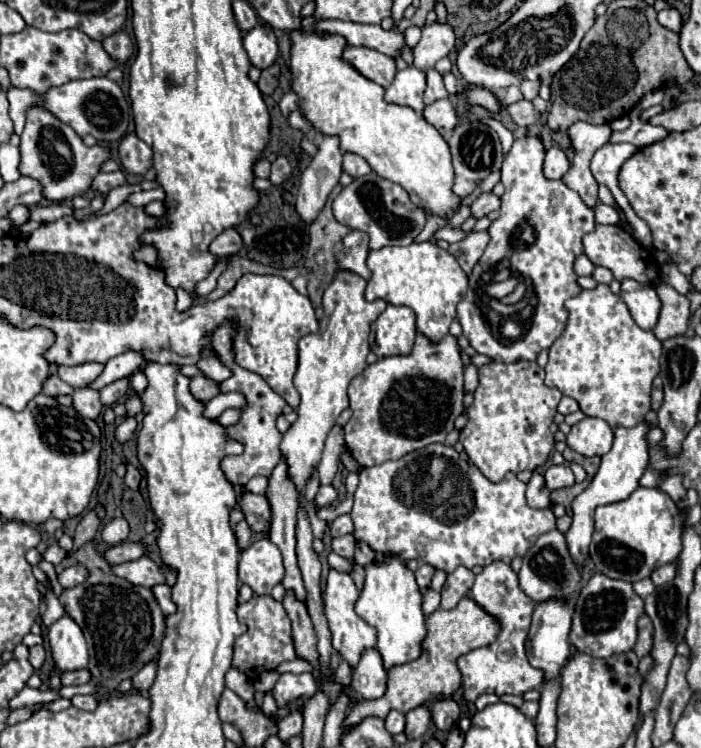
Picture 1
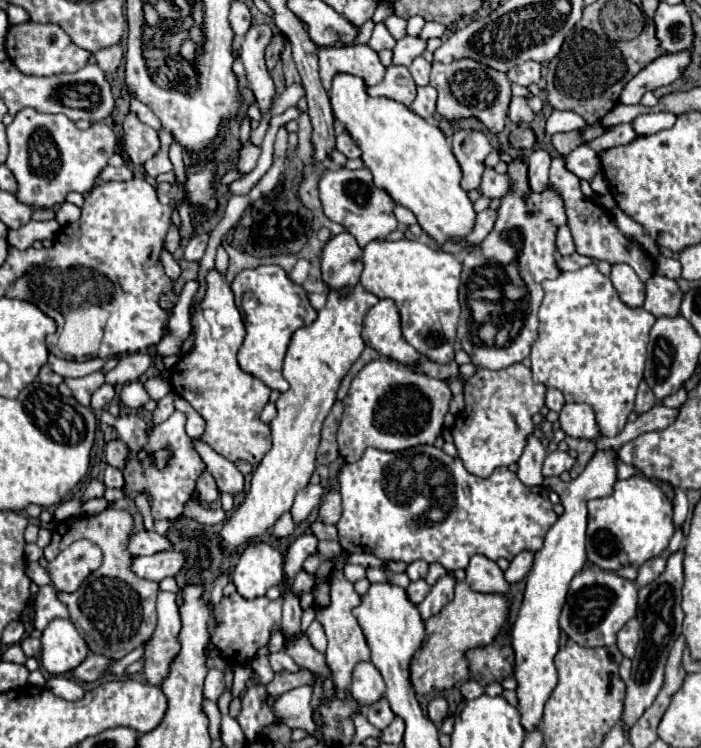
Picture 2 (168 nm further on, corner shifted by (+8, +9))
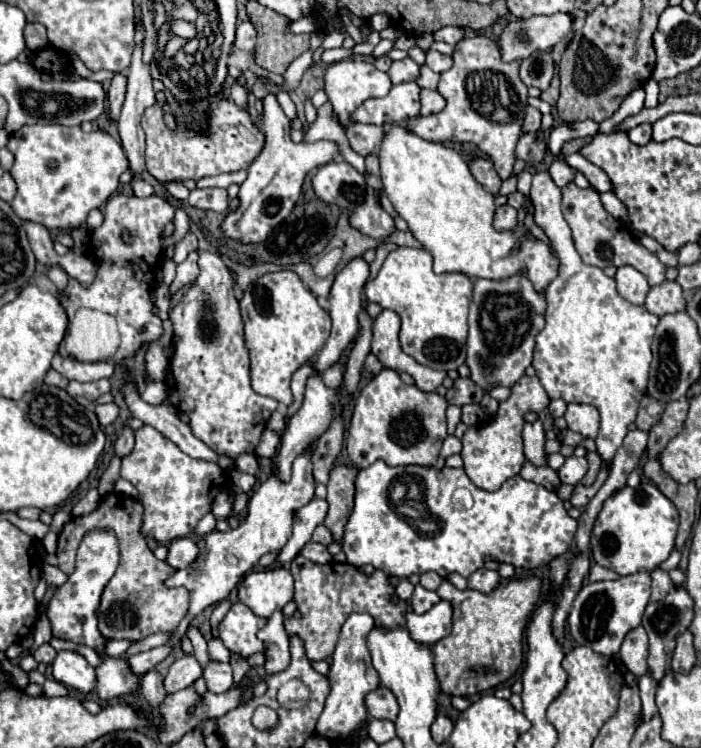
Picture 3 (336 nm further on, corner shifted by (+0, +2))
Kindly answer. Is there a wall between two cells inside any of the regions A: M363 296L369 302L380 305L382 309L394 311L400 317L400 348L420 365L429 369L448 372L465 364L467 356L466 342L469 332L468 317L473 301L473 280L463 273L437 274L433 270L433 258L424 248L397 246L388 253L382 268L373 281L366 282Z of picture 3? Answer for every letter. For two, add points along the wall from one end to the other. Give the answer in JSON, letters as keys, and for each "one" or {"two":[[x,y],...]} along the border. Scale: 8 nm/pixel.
{"A":"one"}

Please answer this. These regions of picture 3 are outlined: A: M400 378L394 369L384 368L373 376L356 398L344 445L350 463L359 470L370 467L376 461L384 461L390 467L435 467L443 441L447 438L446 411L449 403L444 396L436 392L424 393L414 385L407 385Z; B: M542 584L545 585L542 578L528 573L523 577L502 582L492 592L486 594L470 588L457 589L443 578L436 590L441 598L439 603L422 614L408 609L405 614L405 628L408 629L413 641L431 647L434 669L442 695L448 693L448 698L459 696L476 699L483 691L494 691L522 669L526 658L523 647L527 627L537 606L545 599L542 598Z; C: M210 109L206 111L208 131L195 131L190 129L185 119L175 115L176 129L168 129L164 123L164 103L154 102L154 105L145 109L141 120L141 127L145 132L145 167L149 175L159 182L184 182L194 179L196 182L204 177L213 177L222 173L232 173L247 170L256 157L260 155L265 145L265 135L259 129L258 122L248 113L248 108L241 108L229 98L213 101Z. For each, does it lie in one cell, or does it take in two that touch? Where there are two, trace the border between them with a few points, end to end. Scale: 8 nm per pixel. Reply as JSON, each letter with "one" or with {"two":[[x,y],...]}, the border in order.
{"A":"one","B":{"two":[[441,600],[445,600],[452,607],[452,626],[450,631],[432,648]]},"C":"one"}

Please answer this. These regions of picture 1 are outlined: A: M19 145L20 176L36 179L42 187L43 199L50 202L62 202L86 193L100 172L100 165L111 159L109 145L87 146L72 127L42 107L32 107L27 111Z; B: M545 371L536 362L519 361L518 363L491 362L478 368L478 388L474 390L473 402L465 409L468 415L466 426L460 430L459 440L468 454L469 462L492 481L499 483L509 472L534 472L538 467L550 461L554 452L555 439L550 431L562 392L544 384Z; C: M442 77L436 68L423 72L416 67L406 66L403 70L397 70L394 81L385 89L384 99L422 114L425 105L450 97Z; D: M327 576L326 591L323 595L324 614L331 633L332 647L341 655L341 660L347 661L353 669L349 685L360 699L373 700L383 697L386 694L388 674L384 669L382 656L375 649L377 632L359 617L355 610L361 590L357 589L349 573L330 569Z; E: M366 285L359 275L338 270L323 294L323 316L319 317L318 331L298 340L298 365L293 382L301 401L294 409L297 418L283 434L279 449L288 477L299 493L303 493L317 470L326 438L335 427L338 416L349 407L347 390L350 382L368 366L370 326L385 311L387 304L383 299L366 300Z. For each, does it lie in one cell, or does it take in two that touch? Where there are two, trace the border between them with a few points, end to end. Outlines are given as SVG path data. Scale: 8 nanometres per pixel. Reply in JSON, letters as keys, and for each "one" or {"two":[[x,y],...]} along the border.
{"A":"one","B":"one","C":{"two":[[425,72],[425,86],[422,93],[422,99],[425,104]]},"D":{"two":[[374,648],[366,650],[360,656],[353,670]]},"E":"one"}

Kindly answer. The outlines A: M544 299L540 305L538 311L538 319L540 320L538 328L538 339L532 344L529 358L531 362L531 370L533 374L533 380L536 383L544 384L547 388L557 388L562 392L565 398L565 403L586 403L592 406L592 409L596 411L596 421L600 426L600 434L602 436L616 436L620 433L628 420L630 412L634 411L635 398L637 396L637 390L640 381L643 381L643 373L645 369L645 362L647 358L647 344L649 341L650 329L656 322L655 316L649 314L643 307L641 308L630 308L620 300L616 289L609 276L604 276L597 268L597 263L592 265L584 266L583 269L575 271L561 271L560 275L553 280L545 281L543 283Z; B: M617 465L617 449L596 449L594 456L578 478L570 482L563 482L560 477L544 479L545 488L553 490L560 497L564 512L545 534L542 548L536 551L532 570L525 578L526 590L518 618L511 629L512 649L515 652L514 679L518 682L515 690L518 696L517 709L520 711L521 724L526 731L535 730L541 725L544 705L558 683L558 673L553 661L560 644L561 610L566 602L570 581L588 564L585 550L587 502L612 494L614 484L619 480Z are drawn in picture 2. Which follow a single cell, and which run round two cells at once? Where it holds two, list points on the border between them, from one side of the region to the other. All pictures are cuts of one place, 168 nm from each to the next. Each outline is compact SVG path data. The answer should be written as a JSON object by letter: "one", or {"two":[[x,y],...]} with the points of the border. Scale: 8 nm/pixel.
{"A":"one","B":"one"}

